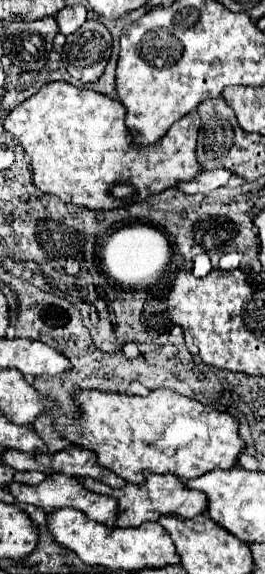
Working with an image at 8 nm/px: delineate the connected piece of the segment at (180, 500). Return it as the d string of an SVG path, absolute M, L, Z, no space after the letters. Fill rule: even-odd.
M146 472L146 482L144 484L126 484L124 488L116 488L116 494L110 486L102 484L100 480L94 478L82 478L80 480L90 492L106 494L106 496L116 496L118 502L118 516L116 516L116 526L138 526L142 522L156 522L162 514L176 514L180 518L194 518L202 512L206 512L206 496L198 490L188 490L174 474L152 474Z

